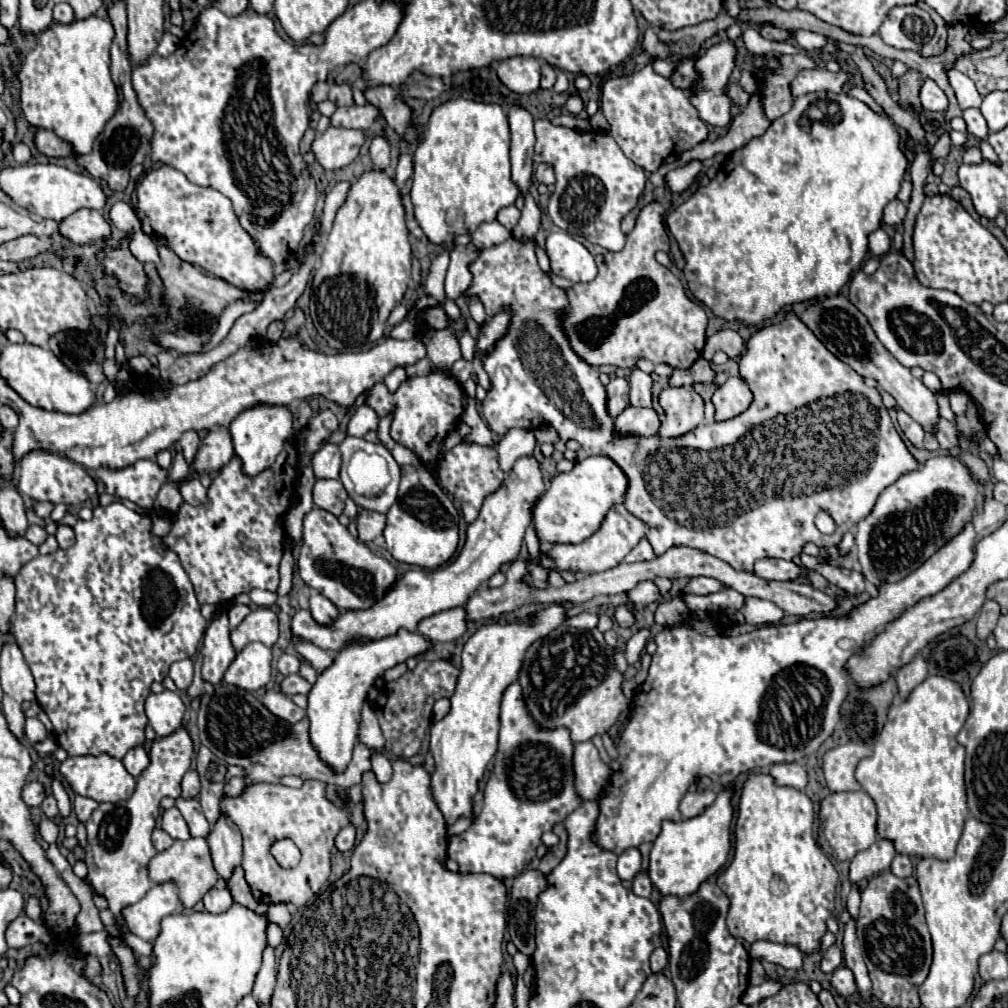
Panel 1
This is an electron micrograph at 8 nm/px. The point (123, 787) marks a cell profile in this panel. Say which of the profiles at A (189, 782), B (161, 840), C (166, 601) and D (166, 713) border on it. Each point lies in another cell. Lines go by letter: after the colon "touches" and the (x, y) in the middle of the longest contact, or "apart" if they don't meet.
A: apart
B: apart
C: touches (97, 755)
D: apart

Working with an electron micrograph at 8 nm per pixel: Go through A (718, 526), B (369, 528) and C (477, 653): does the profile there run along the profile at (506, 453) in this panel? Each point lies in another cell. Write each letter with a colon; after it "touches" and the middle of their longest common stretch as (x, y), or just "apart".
A: touches (515, 427)
B: apart
C: apart

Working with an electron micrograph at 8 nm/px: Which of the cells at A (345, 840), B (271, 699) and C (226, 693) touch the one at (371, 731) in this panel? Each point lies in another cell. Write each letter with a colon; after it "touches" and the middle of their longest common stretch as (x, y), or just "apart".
A: apart
B: apart
C: touches (364, 744)

